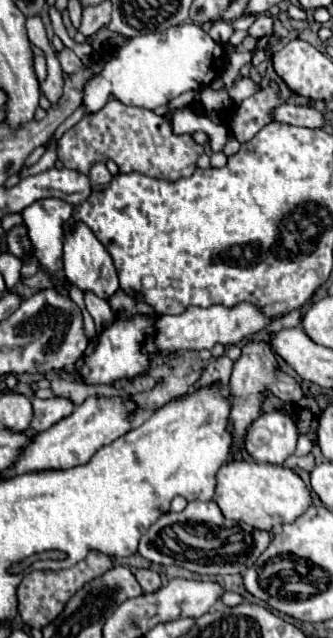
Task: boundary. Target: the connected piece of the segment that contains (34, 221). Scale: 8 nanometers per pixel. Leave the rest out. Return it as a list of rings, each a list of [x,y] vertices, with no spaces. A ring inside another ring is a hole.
[[[46,197],[34,201],[22,211],[28,239],[40,269],[50,273],[62,271],[62,243],[64,223],[70,219],[74,207],[62,199]]]

